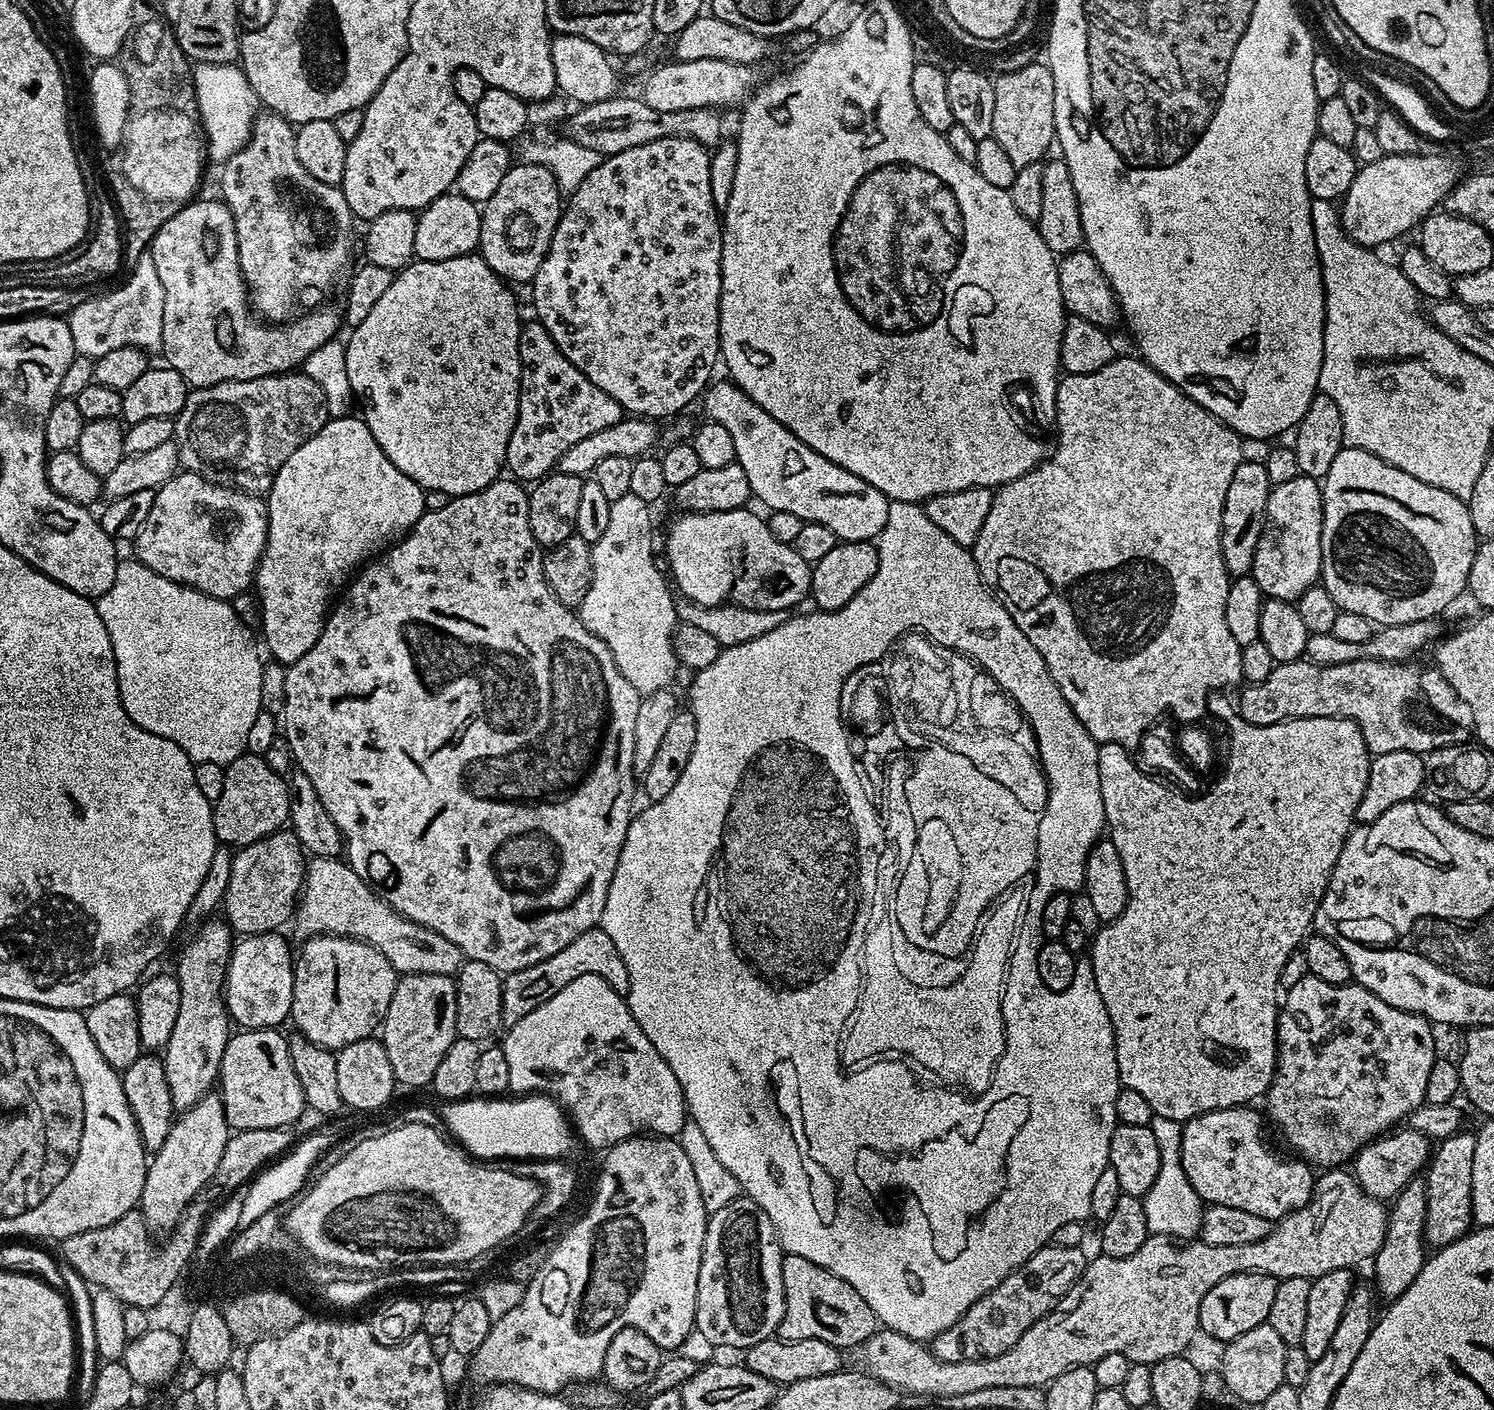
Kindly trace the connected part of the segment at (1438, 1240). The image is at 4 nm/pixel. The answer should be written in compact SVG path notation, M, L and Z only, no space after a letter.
M1461 1130L1452 1137L1439 1141L1426 1165L1423 1182L1426 1186L1425 1245L1433 1249L1444 1248L1462 1238L1473 1227L1472 1183L1474 1182L1474 1150L1476 1132Z

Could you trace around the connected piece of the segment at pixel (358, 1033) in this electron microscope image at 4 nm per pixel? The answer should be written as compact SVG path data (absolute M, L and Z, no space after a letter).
M310 936L307 940L299 945L298 955L294 960L294 998L292 999L292 1015L291 1023L296 1023L295 1031L301 1036L305 1036L310 1042L314 1042L318 1046L329 1050L339 1050L350 1046L350 1042L358 1042L359 1040L367 1040L373 1035L372 1032L381 1027L384 1022L384 1015L390 1006L390 998L394 998L394 990L398 973L394 970L394 966L390 966L390 962L386 962L386 954L382 954L378 950L374 950L374 946L370 946L361 940L351 940L348 936Z

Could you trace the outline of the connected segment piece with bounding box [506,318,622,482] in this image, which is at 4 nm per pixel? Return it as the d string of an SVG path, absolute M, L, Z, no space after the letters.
M529 319L520 330L518 338L518 354L520 355L520 401L518 402L518 418L514 430L510 434L510 442L506 446L506 468L517 481L535 482L549 475L559 465L562 454L574 446L574 442L582 442L590 434L598 430L606 430L606 426L614 426L622 418L622 409L606 390L598 390L582 370L578 370L558 350L554 338L542 326L539 320Z

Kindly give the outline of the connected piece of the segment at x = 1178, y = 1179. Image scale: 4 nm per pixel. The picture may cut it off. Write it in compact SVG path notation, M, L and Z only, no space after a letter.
M1153 1115L1150 1126L1154 1130L1154 1138L1158 1141L1160 1165L1158 1166L1158 1178L1154 1178L1154 1184L1150 1186L1150 1190L1142 1198L1146 1210L1146 1226L1149 1233L1158 1236L1195 1237L1200 1231L1200 1220L1204 1217L1205 1205L1194 1190L1194 1186L1190 1186L1190 1182L1186 1178L1186 1170L1182 1170L1182 1158L1180 1157L1181 1121Z

